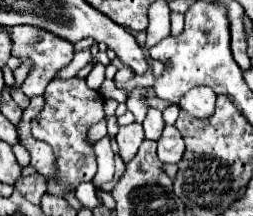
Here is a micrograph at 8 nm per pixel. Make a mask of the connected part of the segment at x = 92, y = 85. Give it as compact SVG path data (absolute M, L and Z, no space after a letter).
M96 63L89 75L86 77L86 83L90 89L98 91L105 80L105 66Z

